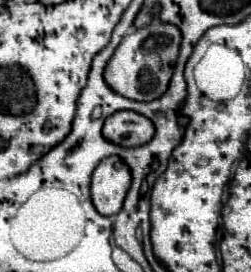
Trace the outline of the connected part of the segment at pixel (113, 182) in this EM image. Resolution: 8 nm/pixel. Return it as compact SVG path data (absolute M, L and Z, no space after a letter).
M106 157L92 175L92 201L98 213L110 217L122 209L124 197L130 189L132 175L128 165L118 157Z

